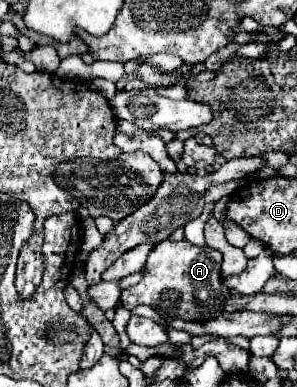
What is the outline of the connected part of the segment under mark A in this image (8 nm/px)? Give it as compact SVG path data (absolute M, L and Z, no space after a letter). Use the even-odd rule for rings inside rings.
M164 240L156 244L148 254L142 280L120 294L122 306L132 310L140 304L146 304L160 316L182 316L184 320L206 322L208 318L222 314L224 298L228 296L228 290L220 284L220 266L222 254L214 248L198 248L186 240Z

